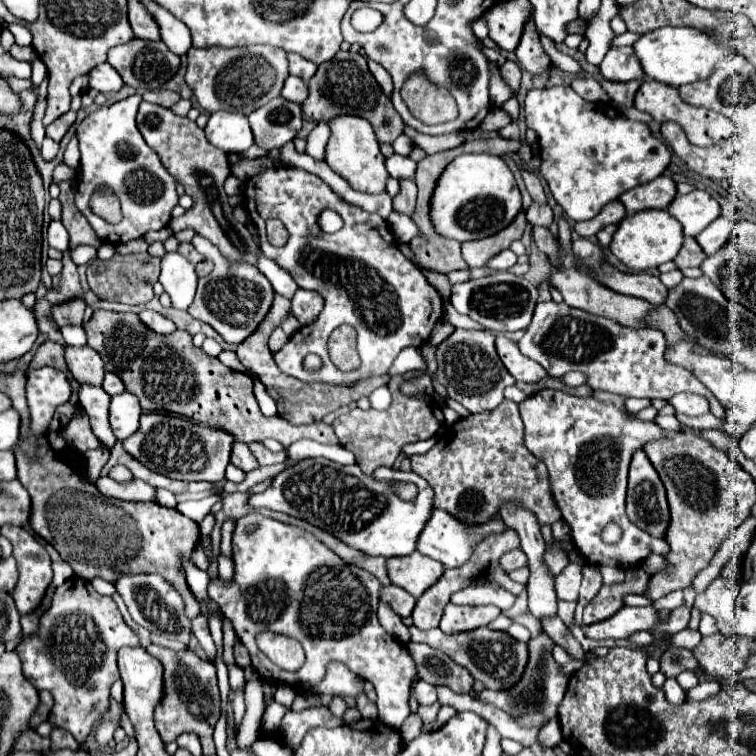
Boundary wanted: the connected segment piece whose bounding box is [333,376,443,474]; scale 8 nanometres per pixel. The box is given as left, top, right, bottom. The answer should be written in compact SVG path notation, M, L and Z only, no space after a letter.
M403 376L391 378L389 390L393 394L393 402L391 402L389 410L379 412L373 408L369 408L369 410L353 408L351 412L339 416L333 422L333 430L339 438L339 444L355 454L357 464L361 466L361 470L365 474L371 474L379 466L391 468L405 444L417 442L417 440L427 440L427 438L435 436L443 424L443 412L435 406L435 402L429 396L403 396L401 394L399 388L401 388L403 380L405 380Z

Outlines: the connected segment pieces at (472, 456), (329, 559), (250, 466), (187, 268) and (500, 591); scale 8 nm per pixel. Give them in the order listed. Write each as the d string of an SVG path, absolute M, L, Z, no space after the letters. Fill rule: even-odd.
M503 400L501 406L491 412L471 414L469 418L455 422L455 426L445 432L445 442L441 438L427 454L411 456L411 464L413 472L425 478L435 490L435 508L443 508L467 524L481 524L489 522L493 516L499 516L499 506L503 500L523 502L523 506L535 510L539 524L553 524L555 520L561 520L559 508L551 496L547 468L527 450L523 442L523 422L519 416L519 408L511 400Z
M257 512L235 522L233 562L233 582L223 584L219 578L213 578L209 582L209 596L233 622L237 638L247 646L251 658L263 668L257 670L261 678L289 684L317 684L323 680L329 662L343 662L353 674L373 682L381 722L401 728L411 714L409 684L413 676L417 676L415 662L405 644L387 634L377 620L381 582L373 574L353 564L345 564L311 532ZM249 524L257 524L259 528L253 534L247 534ZM263 630L297 638L305 650L305 664L295 672L275 666L257 648L255 636Z
M235 442L235 450L231 454L231 464L237 466L239 470L243 470L243 472L251 472L251 470L259 468L259 462L251 454L249 446L243 444L243 442Z
M167 252L161 260L161 276L159 282L163 284L165 292L171 296L171 304L179 310L187 310L193 302L197 290L197 274L195 266L183 258L181 254Z
M487 582L487 584L469 584L463 590L455 592L451 596L453 604L473 604L473 606L481 606L481 604L495 604L501 610L507 610L513 606L515 596L511 592L507 592L505 588L497 586L495 582Z

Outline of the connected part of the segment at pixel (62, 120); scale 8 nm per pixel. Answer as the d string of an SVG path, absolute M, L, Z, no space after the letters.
M69 110L69 112L65 112L63 116L59 116L53 124L49 124L45 130L47 130L47 136L51 136L55 142L61 142L61 138L65 136L65 132L75 124L75 120L77 120L77 112L73 112L73 110Z

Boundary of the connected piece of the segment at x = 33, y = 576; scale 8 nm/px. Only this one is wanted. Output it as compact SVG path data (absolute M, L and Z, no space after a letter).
M1 526L1 534L13 544L13 556L19 568L19 582L11 596L19 614L31 612L43 600L43 594L51 584L51 558L45 548L19 526Z

